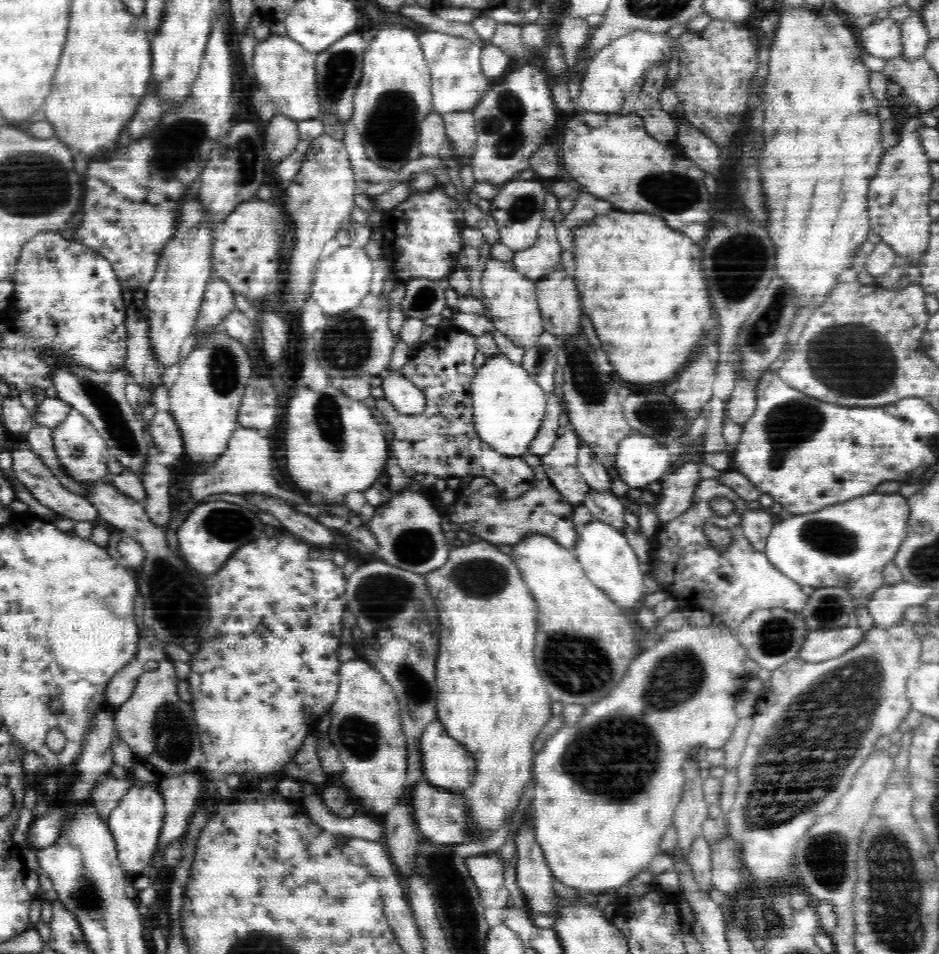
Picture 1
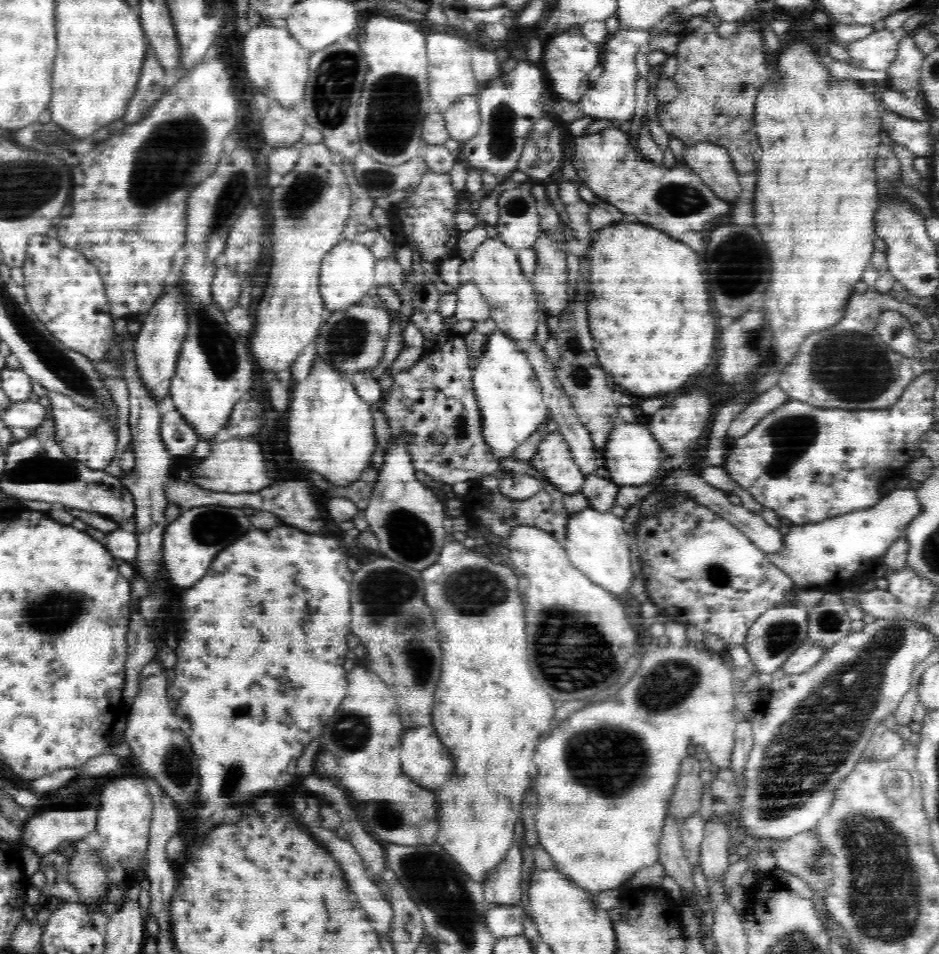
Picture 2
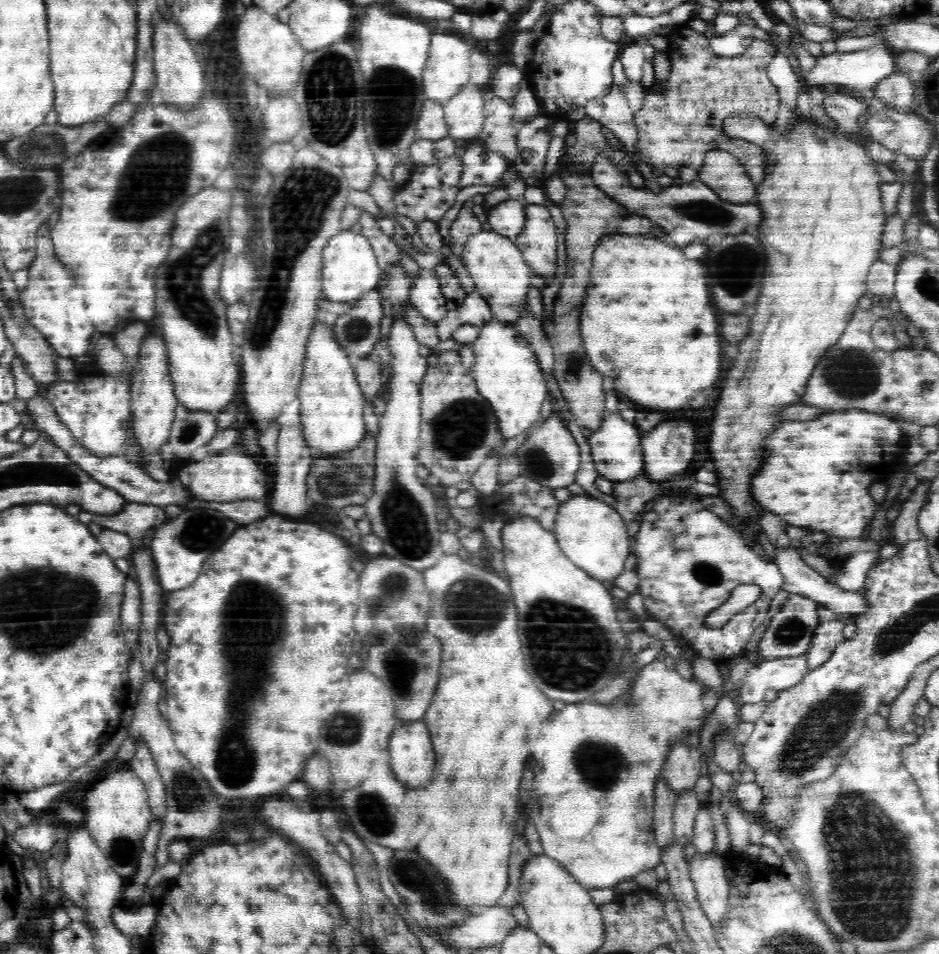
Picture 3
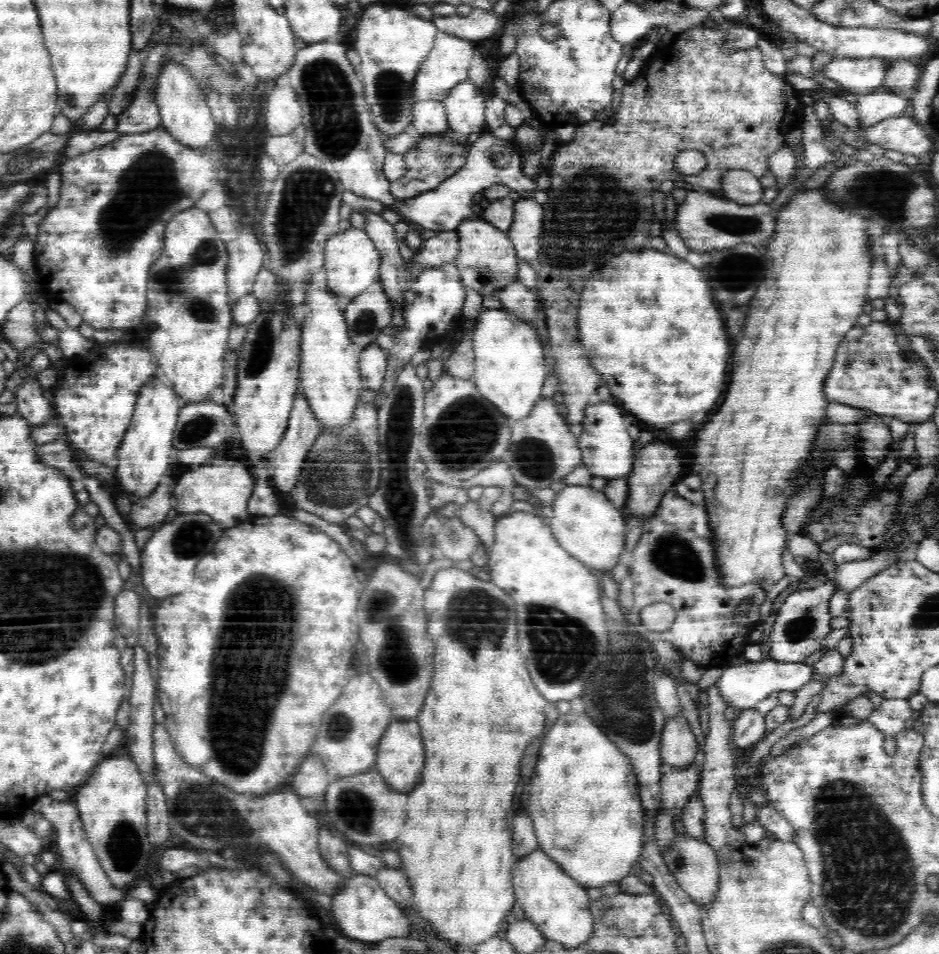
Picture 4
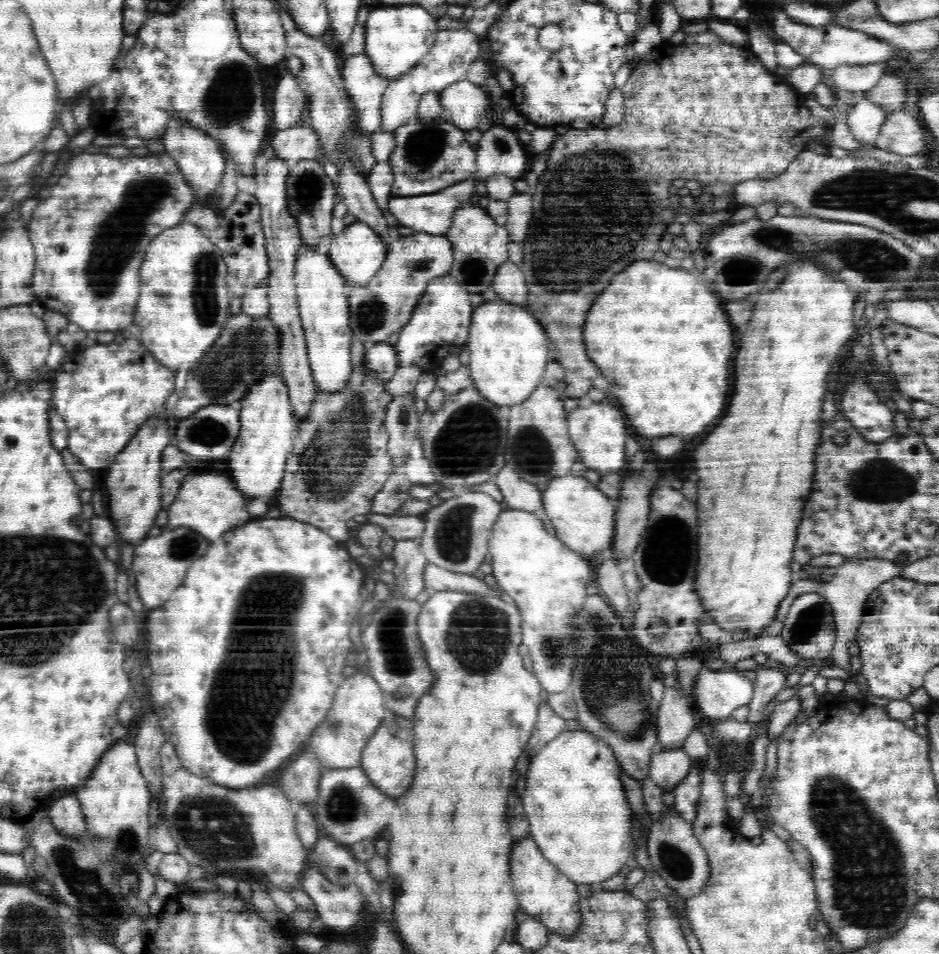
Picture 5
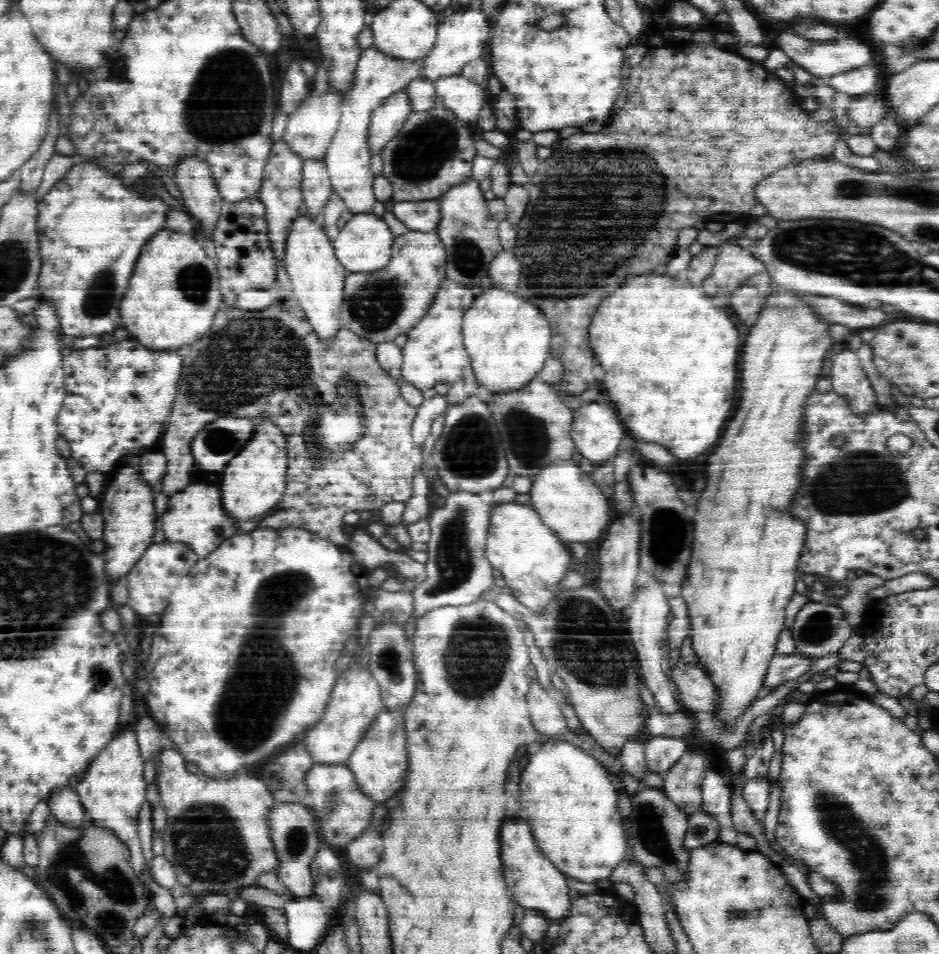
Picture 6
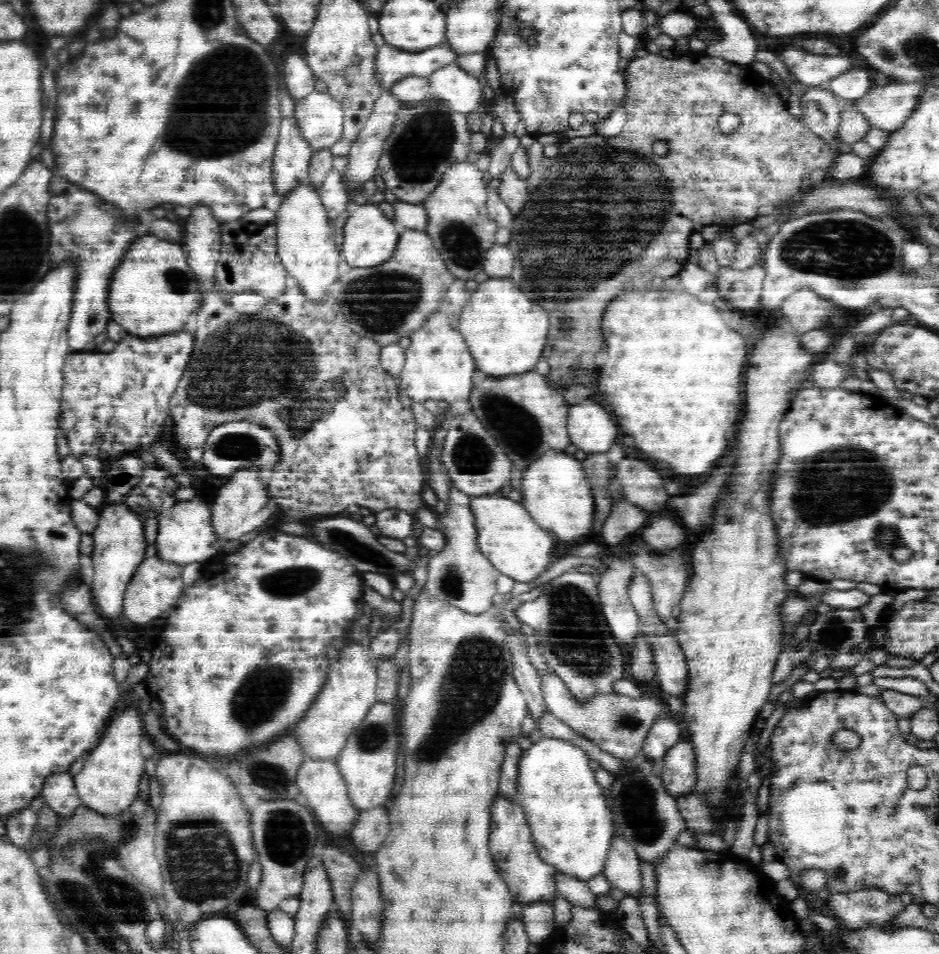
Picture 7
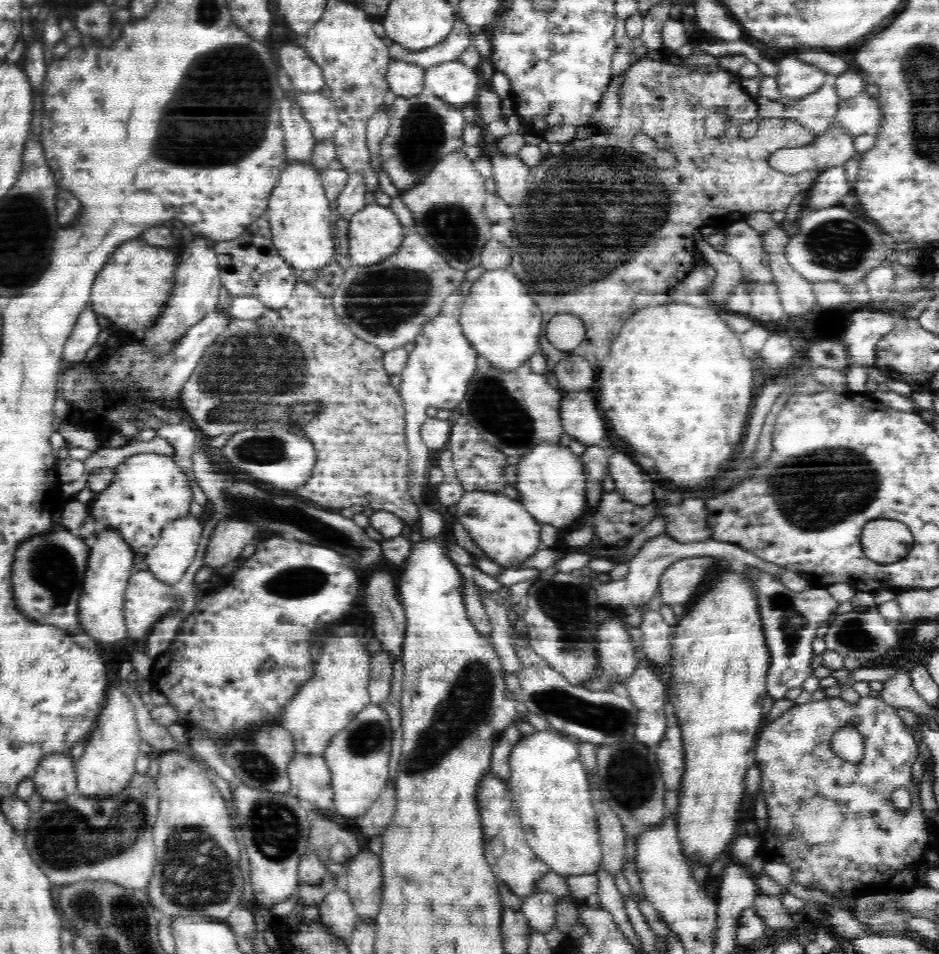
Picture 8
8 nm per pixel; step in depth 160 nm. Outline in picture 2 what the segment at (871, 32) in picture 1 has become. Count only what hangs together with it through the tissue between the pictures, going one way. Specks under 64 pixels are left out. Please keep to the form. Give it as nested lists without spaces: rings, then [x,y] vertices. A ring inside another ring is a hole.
[[[901,28],[898,31],[882,29],[875,31],[845,46],[848,53],[849,64],[868,70],[887,70],[894,62],[900,40],[905,36]]]

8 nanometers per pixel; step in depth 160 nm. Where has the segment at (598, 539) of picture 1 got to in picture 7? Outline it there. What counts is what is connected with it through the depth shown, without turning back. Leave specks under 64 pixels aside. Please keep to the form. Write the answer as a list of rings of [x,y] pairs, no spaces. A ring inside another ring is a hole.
[[[548,451],[523,470],[521,479],[522,504],[532,518],[562,541],[572,541],[590,532],[595,497],[582,465],[574,456],[560,451]]]

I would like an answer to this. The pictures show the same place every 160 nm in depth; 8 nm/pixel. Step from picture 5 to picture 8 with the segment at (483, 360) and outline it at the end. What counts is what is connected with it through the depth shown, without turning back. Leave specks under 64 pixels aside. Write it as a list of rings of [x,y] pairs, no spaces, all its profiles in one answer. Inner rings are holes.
[[[485,270],[473,282],[465,296],[459,323],[464,336],[478,356],[487,358],[492,367],[514,371],[540,351],[540,339],[544,335],[543,312],[538,308],[528,289],[512,270]]]

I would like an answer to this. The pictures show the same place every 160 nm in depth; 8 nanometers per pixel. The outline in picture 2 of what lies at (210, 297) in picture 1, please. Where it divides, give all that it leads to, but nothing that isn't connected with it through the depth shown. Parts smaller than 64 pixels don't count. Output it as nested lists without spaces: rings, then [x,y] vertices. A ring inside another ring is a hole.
[[[224,265],[217,268],[211,286],[213,304],[217,310],[225,312],[238,305],[238,297],[245,282],[244,278]]]

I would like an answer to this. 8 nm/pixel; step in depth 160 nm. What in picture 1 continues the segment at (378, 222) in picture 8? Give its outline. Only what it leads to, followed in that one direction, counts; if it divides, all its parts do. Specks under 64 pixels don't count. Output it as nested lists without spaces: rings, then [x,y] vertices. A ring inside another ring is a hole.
[[[355,246],[340,247],[334,254],[321,258],[314,272],[312,272],[311,296],[312,300],[322,308],[323,312],[330,315],[339,315],[342,312],[359,307],[360,302],[371,292],[371,280],[376,264],[364,248]]]

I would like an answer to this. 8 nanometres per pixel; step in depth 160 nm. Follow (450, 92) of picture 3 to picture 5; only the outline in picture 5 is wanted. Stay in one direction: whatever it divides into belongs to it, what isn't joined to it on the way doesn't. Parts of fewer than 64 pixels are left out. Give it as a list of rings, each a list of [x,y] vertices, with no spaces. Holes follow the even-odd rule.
[[[466,27],[454,30],[440,29],[430,52],[406,75],[392,82],[383,94],[380,102],[382,130],[392,133],[405,126],[408,119],[417,117],[417,108],[424,94],[432,91],[439,93],[451,84],[464,80],[470,65],[480,56],[480,38]]]

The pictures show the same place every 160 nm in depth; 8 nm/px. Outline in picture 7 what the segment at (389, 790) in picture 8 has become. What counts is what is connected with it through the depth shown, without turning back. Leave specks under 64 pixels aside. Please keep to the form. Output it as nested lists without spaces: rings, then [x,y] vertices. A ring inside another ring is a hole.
[[[384,806],[360,812],[359,818],[350,832],[352,842],[358,850],[375,853],[382,846],[388,830],[390,830],[389,812]]]

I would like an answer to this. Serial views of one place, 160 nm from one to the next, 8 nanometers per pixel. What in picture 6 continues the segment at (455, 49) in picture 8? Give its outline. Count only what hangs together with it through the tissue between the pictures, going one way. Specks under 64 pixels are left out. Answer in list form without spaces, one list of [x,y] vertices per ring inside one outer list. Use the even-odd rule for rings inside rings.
[[[371,46],[362,52],[358,58],[354,84],[352,88],[342,96],[341,120],[338,132],[328,148],[323,159],[327,166],[333,190],[344,202],[350,212],[372,213],[376,204],[376,196],[373,192],[375,174],[371,171],[372,155],[368,147],[370,137],[370,118],[375,108],[381,105],[392,94],[414,79],[420,79],[420,72],[424,66],[424,59],[414,62],[399,62],[394,58],[387,58],[375,46]]]

